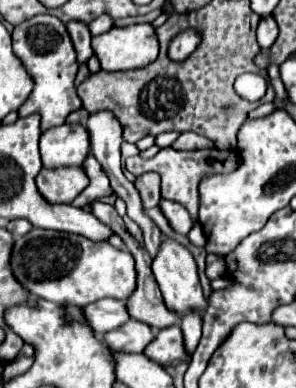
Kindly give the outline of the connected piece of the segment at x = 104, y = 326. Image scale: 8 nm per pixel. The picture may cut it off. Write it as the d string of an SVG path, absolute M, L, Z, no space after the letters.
M102 298L98 302L84 306L82 316L84 316L86 324L98 336L102 336L102 334L106 334L106 332L110 332L130 320L130 316L126 312L126 302L116 300L116 298Z

